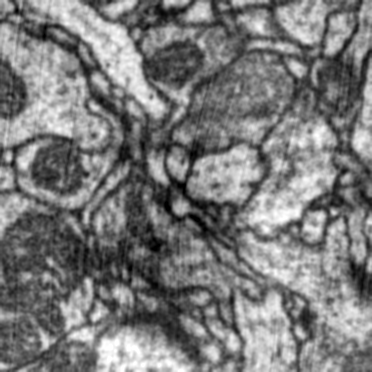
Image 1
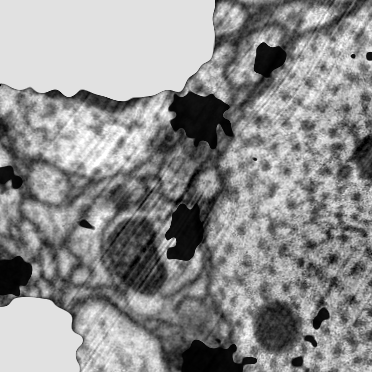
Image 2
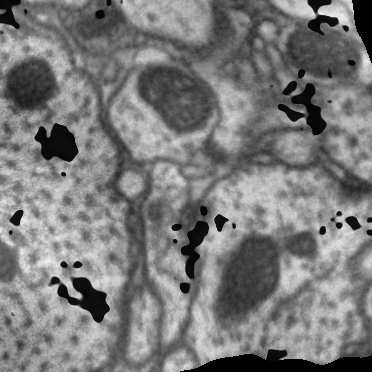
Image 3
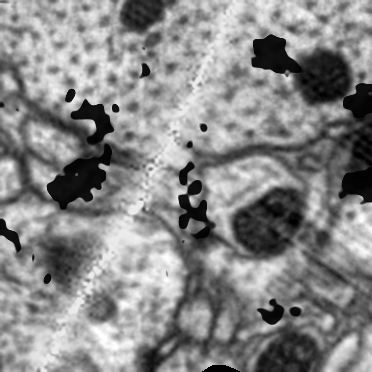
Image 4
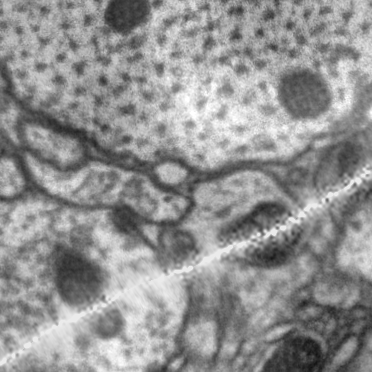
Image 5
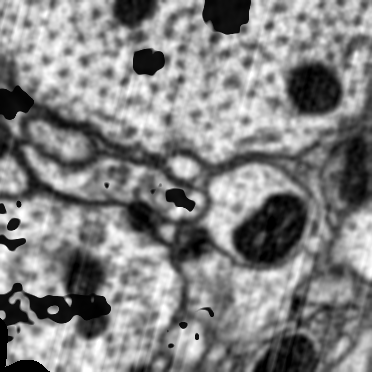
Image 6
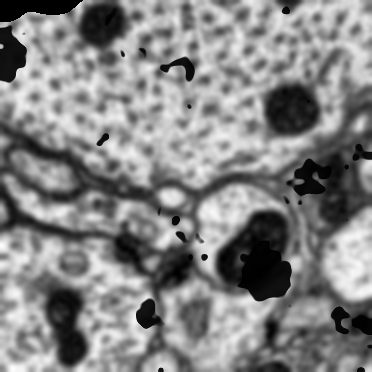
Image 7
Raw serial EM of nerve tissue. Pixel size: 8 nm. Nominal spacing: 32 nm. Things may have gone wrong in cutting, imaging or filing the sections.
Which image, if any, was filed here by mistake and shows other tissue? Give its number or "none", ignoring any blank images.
1

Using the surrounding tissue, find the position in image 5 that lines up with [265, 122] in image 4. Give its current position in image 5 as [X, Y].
[256, 138]

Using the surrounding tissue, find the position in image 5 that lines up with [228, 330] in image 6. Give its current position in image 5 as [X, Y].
[237, 330]

